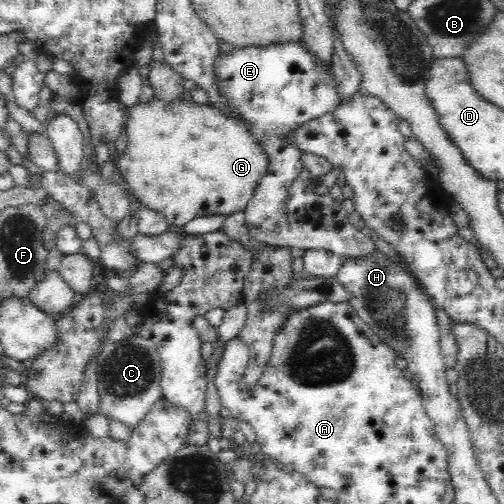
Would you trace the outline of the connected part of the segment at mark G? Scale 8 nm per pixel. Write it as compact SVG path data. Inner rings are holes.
M153 98L147 103L138 102L127 111L129 115L124 127L128 144L116 162L116 172L120 172L130 186L131 200L159 212L173 228L181 228L197 216L228 217L244 210L261 178L269 172L270 156L266 155L262 143L246 126L226 117L216 107L184 100L166 104Z

